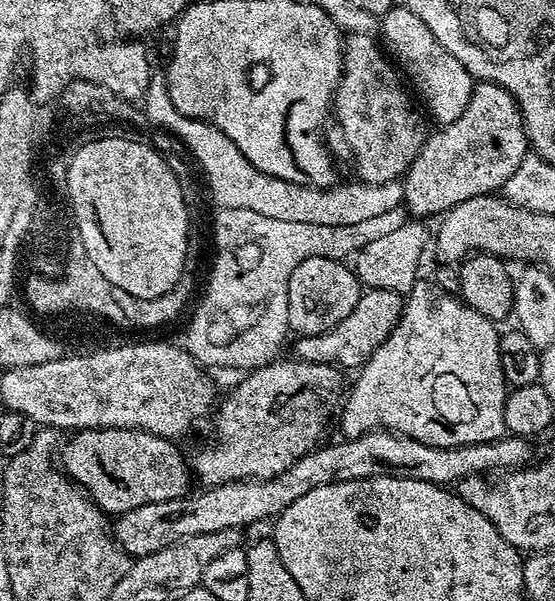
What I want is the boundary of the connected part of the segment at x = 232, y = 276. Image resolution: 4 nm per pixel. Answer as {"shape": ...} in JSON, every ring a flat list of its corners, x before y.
{"shape":[[401,208,384,211,368,223,352,223,352,227,316,227,280,223,243,209,217,210,214,217,214,245,218,254,210,269,206,294,186,329,184,348,207,370,263,369,279,356,286,333,291,332,288,319,288,283,292,271,304,259,323,257,345,262,353,258,374,239,397,231,407,224]]}

